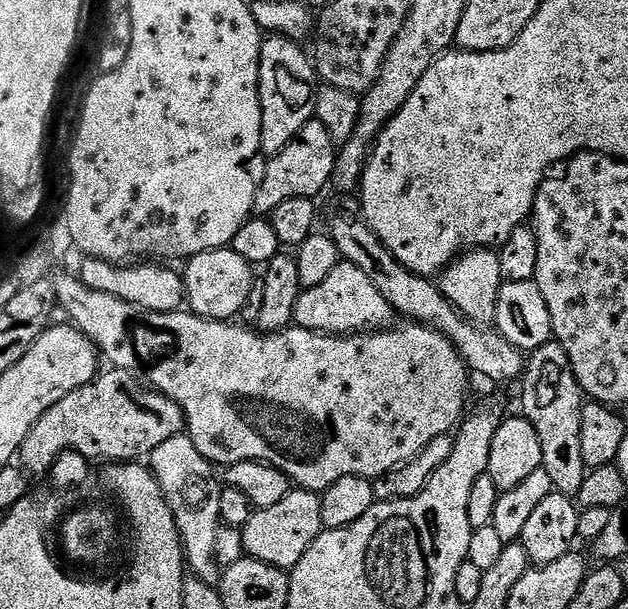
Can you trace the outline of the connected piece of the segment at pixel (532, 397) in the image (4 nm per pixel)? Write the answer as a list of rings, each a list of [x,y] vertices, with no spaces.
[[[552,340],[530,351],[525,362],[522,382],[523,410],[521,414],[537,428],[537,436],[541,436],[541,452],[543,453],[541,469],[549,472],[551,485],[558,493],[568,496],[578,495],[589,469],[581,456],[581,420],[585,395],[573,372],[569,356],[560,342]]]

